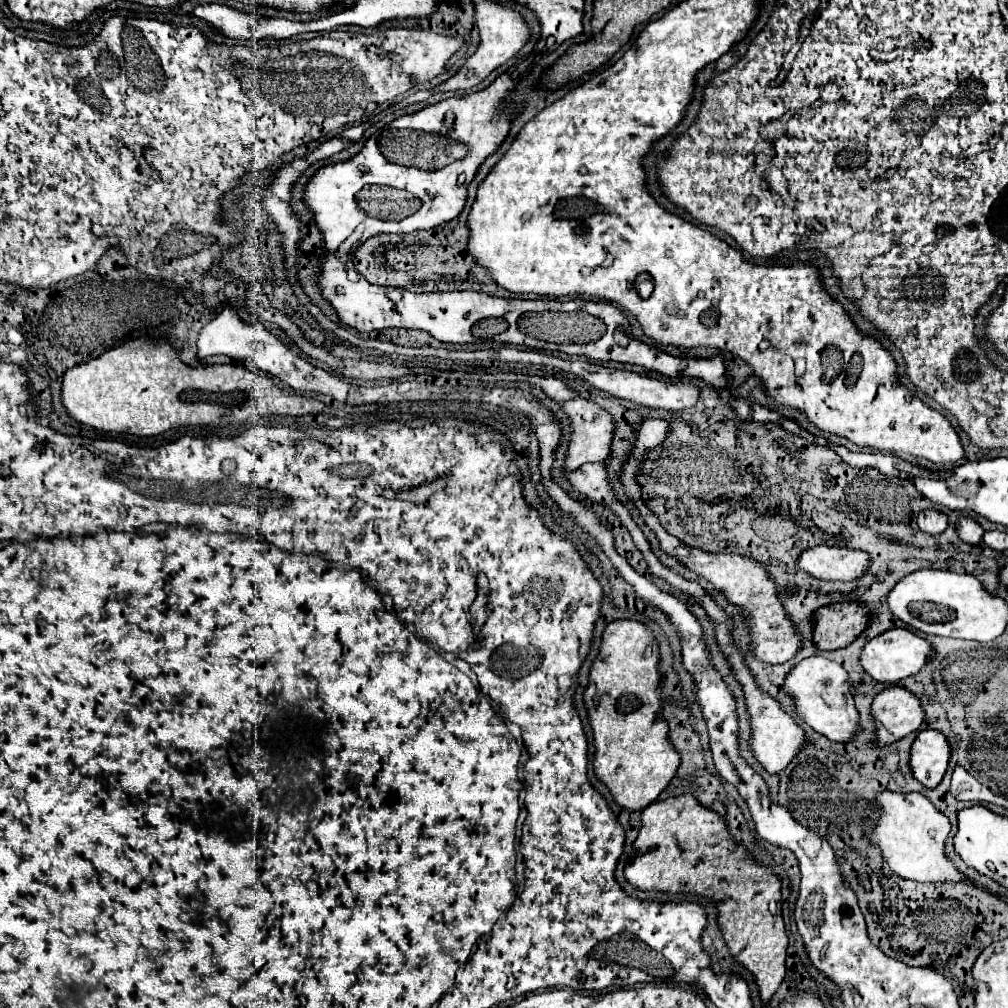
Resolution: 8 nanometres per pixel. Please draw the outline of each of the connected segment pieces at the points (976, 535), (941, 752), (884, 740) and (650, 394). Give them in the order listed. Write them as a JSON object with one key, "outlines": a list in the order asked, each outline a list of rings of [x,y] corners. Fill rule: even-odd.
{"outlines":[[[[960,517],[956,521],[956,533],[958,537],[964,541],[964,543],[970,543],[970,545],[976,545],[980,543],[982,535],[984,535],[984,529],[970,517]]],[[[920,731],[912,749],[910,749],[910,769],[914,779],[926,789],[934,789],[944,773],[950,759],[950,747],[940,731]]],[[[888,687],[870,707],[874,723],[874,747],[886,747],[916,731],[924,719],[920,701],[902,687]]],[[[578,361],[572,365],[572,371],[578,371],[578,377],[584,379],[586,383],[590,383],[592,387],[618,397],[618,399],[626,399],[632,401],[634,405],[642,405],[642,407],[654,407],[654,409],[666,409],[666,411],[678,411],[684,407],[692,407],[698,401],[698,387],[694,385],[686,385],[686,383],[662,383],[658,379],[634,373],[634,371],[624,371],[624,369],[610,369],[610,367],[602,367],[590,361]]]]}

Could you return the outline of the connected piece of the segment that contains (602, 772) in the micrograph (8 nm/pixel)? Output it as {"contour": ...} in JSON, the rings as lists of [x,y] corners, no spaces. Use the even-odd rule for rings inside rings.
{"contour":[[[610,621],[584,691],[596,747],[594,773],[626,811],[642,811],[654,803],[680,765],[680,757],[668,743],[668,725],[660,715],[658,659],[658,645],[650,629],[638,621]]]}

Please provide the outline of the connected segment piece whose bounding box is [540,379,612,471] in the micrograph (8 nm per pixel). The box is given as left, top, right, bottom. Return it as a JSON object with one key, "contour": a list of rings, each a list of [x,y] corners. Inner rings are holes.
{"contour":[[[544,379],[544,385],[540,387],[556,405],[560,405],[560,409],[570,419],[570,443],[564,457],[566,471],[574,471],[576,467],[584,463],[596,463],[596,461],[606,459],[610,455],[610,443],[612,443],[612,417],[608,415],[608,411],[598,407],[596,403],[582,399],[576,391],[572,391],[566,383],[558,379]]]}

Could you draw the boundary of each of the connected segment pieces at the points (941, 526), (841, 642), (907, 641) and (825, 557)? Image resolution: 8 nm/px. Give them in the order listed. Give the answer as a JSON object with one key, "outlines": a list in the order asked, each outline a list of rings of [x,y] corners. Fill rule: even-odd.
{"outlines":[[[[924,509],[918,513],[918,527],[928,535],[940,535],[948,527],[948,517],[936,509]]],[[[832,603],[812,615],[812,643],[822,649],[848,647],[866,627],[868,611],[854,603]]],[[[888,629],[882,635],[870,639],[860,653],[862,669],[878,683],[896,683],[906,679],[908,675],[918,673],[926,665],[926,657],[930,653],[930,643],[920,635],[914,635],[910,629]]],[[[818,545],[800,553],[798,567],[820,581],[852,581],[866,571],[868,555],[844,547]]]]}

